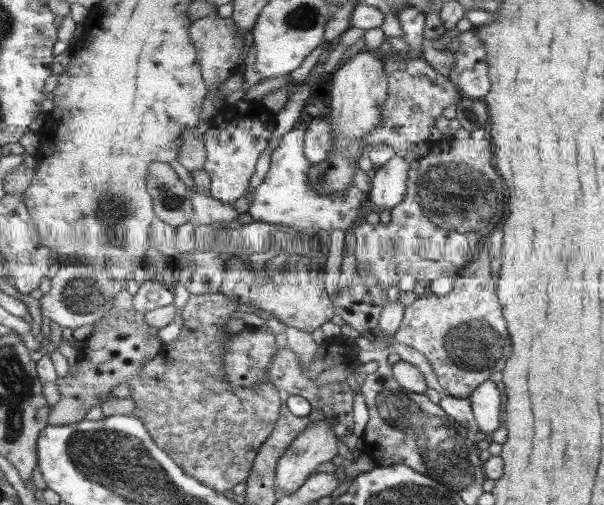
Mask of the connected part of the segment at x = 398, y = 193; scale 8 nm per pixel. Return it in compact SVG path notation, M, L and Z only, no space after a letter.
M402 154L392 155L371 179L371 189L367 194L368 206L379 206L390 210L402 200L411 161Z

